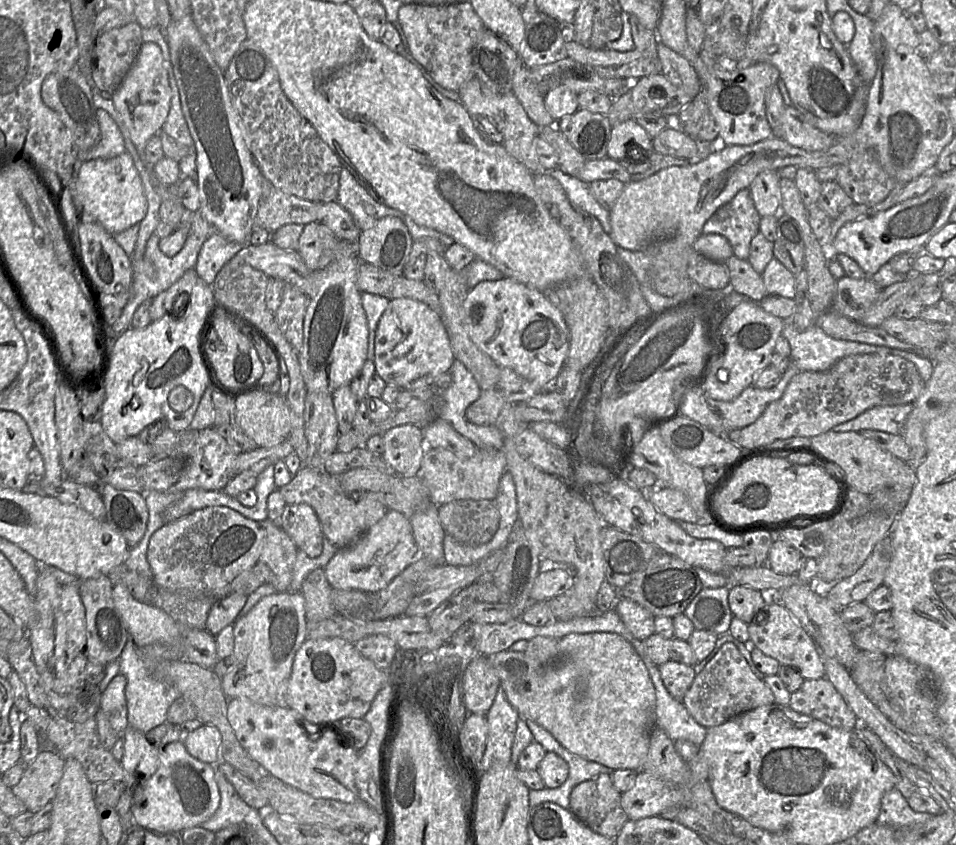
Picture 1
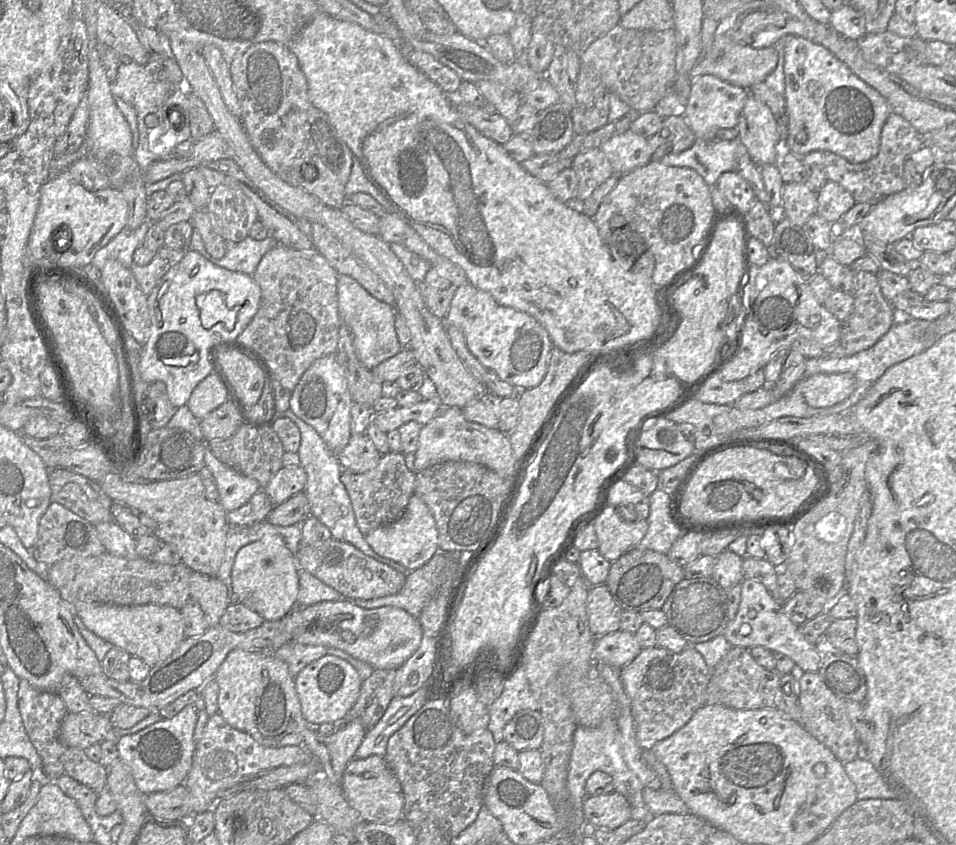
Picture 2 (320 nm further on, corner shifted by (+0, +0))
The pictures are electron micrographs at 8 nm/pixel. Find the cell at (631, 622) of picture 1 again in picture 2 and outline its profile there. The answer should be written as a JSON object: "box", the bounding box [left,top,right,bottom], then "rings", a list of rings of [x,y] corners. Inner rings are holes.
{"box":[586,584,623,641],"rings":[[[606,584],[590,587],[586,610],[589,629],[595,641],[620,630],[620,615],[623,610],[612,597]]]}

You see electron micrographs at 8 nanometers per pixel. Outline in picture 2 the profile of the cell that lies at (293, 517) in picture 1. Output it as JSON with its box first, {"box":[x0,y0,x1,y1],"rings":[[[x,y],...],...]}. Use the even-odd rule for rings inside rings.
{"box":[262,465,307,505],"rings":[[[300,465],[283,466],[262,490],[268,494],[274,505],[279,505],[291,496],[303,492],[306,480],[307,474]]]}

